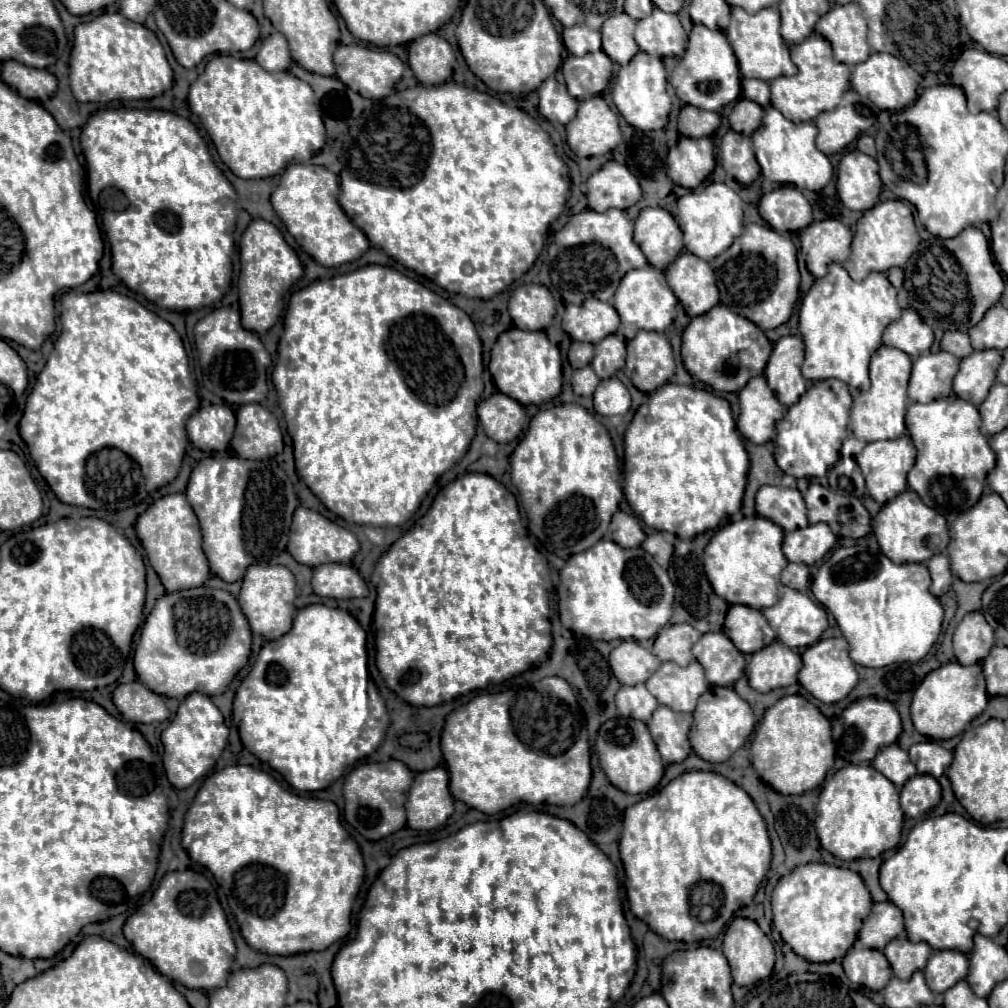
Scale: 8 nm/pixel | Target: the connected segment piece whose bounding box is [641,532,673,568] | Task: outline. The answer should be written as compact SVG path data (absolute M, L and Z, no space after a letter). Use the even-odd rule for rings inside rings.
M661 532L647 536L645 542L641 544L641 548L643 548L645 552L649 552L649 554L655 558L655 562L657 562L659 566L663 566L663 568L667 568L671 556L673 556L673 544L669 544L669 542L663 538Z

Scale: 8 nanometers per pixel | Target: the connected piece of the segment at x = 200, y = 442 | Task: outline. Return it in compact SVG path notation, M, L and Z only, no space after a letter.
M229 406L199 408L187 420L191 444L205 452L225 452L235 430L235 414Z

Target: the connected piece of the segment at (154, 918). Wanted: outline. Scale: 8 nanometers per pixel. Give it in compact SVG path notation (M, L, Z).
M193 870L165 874L151 900L127 918L123 934L137 954L151 960L157 972L173 982L205 992L221 988L227 982L235 942L215 890L203 874Z

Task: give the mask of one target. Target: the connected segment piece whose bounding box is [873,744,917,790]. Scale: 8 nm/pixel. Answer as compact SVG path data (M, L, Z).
M897 744L885 746L885 750L879 750L877 758L873 760L873 766L881 774L885 774L885 778L889 778L899 790L909 778L917 774L917 768L911 764L909 754L901 750Z

